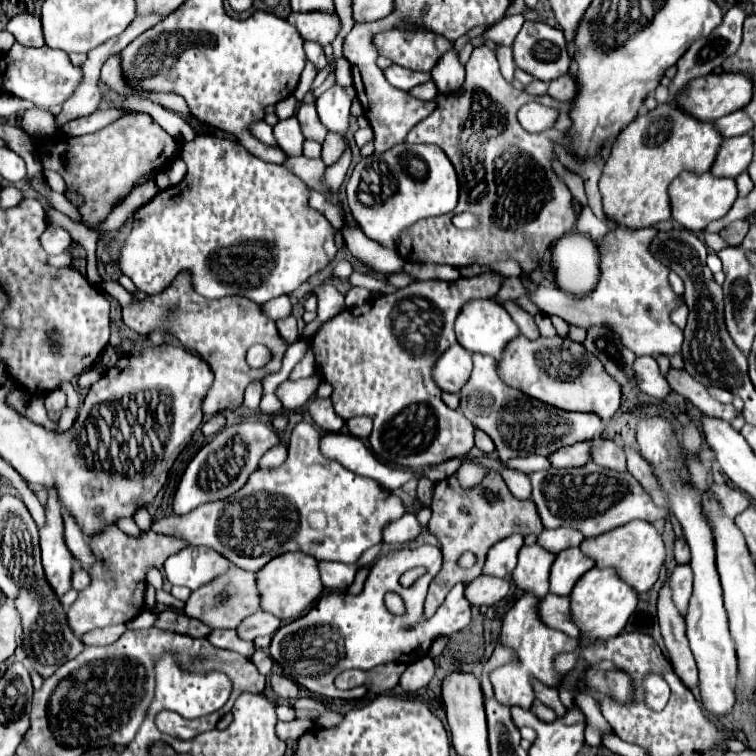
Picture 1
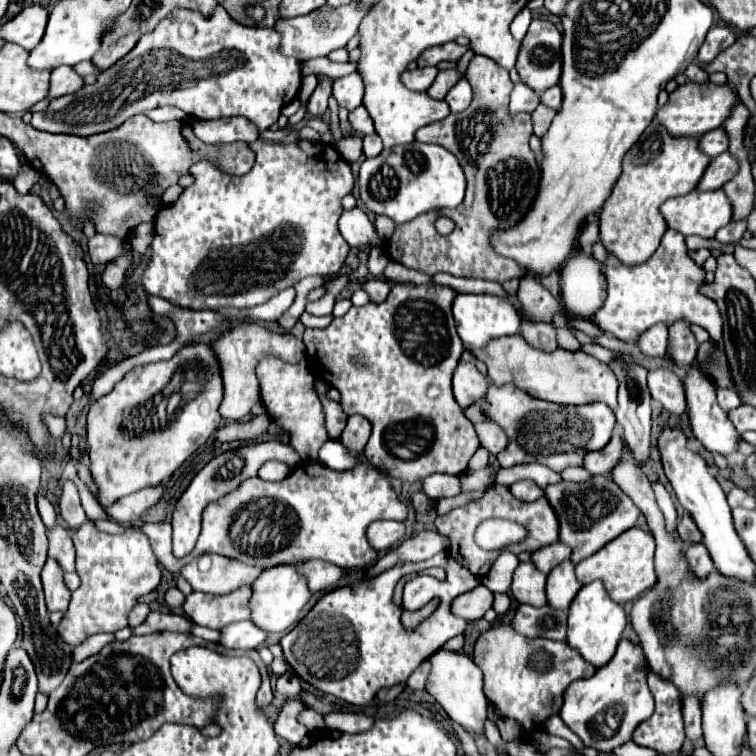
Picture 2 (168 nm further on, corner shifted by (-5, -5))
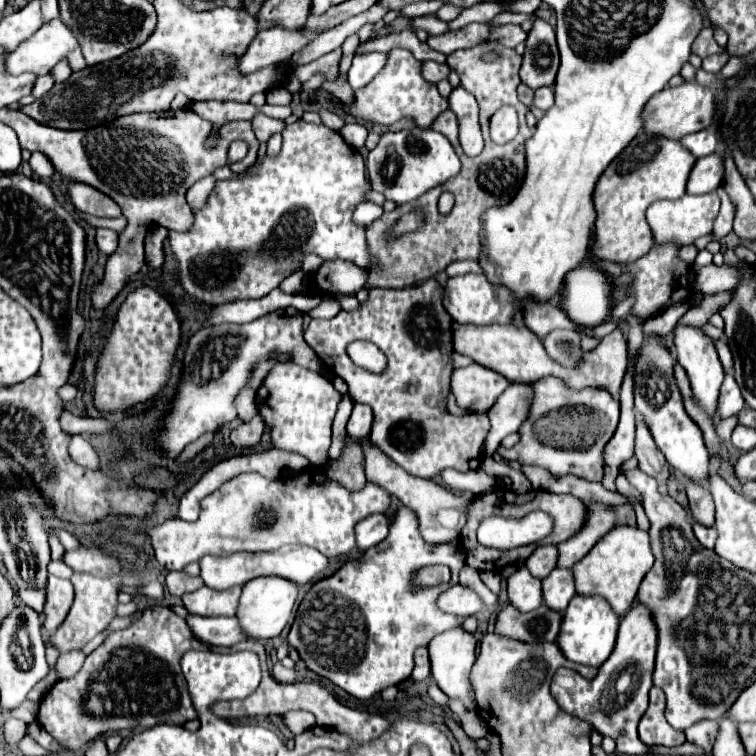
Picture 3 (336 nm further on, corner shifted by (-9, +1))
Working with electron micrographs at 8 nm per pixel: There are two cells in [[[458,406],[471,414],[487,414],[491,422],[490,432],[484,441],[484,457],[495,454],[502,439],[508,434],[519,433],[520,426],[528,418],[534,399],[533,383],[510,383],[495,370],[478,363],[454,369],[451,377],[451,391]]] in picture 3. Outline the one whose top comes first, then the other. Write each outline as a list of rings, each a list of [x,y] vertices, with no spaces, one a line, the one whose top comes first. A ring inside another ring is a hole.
[[[478,363],[454,369],[451,391],[458,406],[471,414],[487,414],[510,382],[495,370]]]
[[[511,383],[497,398],[487,412],[491,427],[484,441],[484,457],[492,457],[505,436],[519,433],[520,426],[529,416],[533,399],[533,383]]]

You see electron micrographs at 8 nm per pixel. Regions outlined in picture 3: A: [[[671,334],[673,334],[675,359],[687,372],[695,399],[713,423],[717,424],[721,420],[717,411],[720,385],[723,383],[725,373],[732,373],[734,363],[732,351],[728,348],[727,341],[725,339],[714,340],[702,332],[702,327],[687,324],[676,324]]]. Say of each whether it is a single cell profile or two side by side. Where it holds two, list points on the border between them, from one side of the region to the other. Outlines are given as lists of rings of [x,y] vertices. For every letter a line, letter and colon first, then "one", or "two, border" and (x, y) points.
A: two, border (714, 340), (715, 351), (725, 372)

